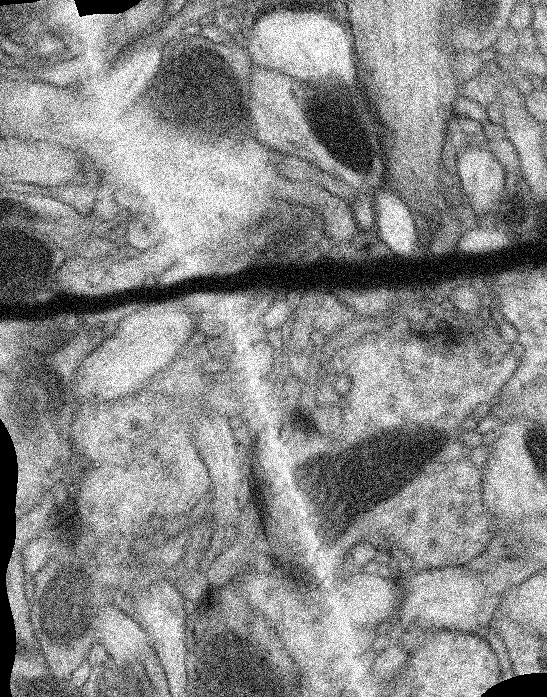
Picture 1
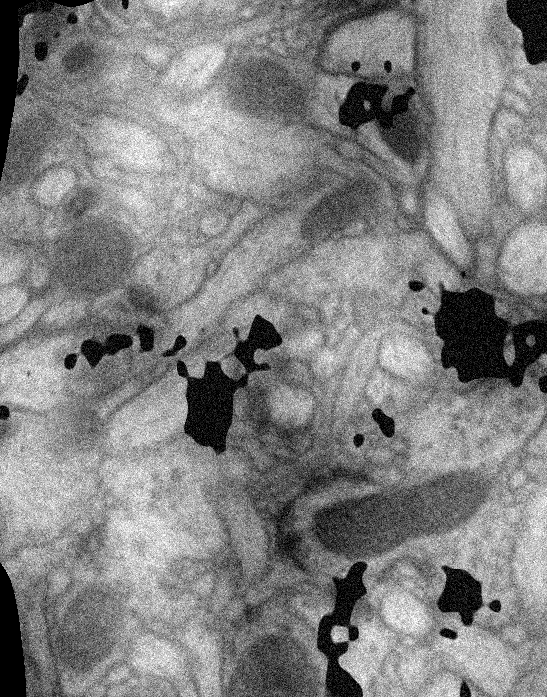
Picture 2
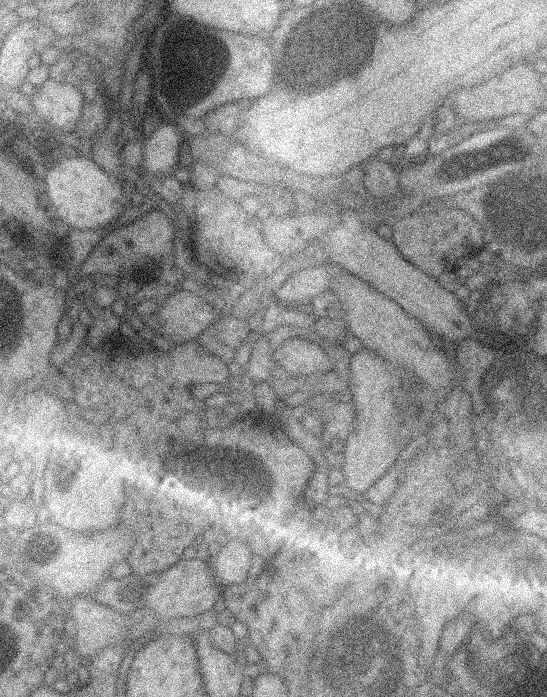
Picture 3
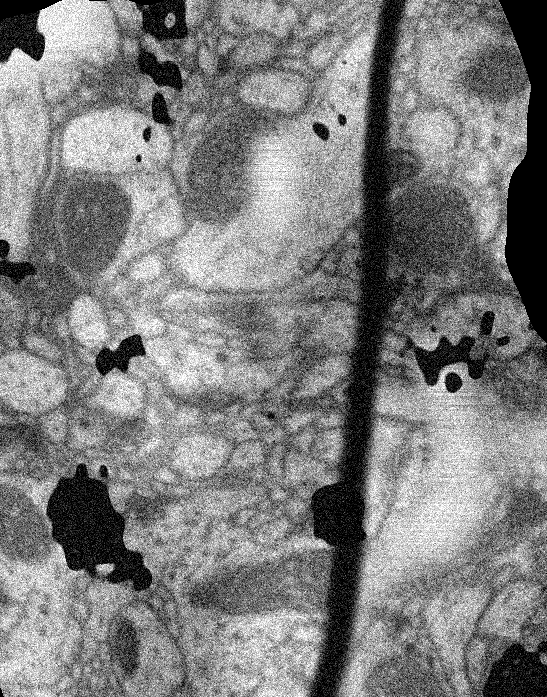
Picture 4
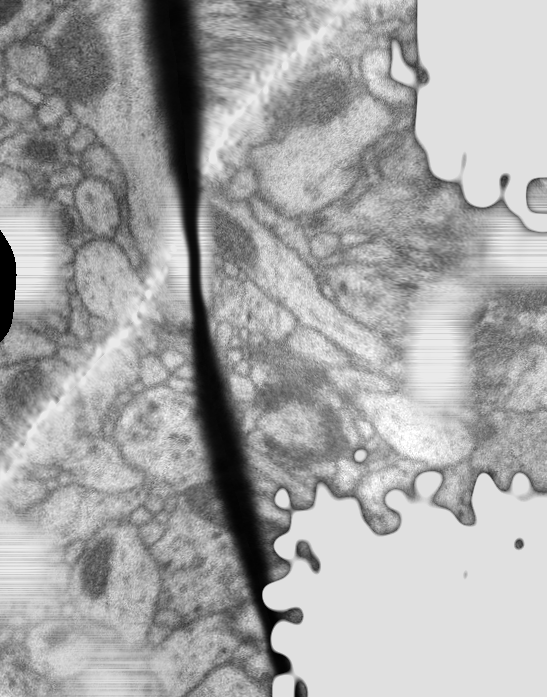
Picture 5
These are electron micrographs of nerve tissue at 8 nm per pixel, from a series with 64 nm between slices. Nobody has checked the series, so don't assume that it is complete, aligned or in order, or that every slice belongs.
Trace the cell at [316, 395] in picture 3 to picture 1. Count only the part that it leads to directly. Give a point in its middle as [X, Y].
[144, 463]

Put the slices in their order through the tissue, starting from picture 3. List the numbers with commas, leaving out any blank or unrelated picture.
3, 4, 1, 2, 5

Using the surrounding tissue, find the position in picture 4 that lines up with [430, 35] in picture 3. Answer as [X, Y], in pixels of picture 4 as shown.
[330, 99]

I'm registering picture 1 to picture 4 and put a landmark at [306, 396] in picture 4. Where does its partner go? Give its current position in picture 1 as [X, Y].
[252, 303]

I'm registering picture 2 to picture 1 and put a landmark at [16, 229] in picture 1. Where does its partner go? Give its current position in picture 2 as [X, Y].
[104, 220]

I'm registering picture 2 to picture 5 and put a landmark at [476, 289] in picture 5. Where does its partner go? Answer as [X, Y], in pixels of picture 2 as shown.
[139, 265]

